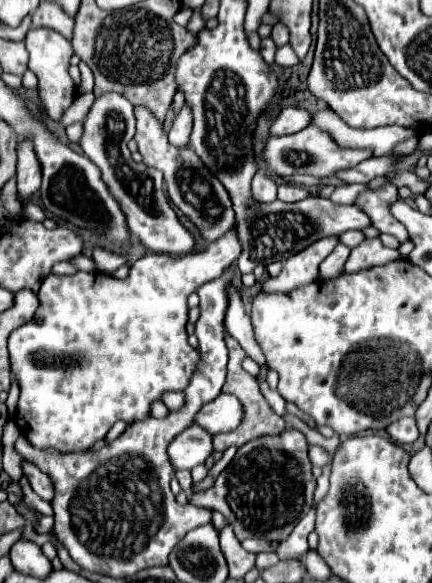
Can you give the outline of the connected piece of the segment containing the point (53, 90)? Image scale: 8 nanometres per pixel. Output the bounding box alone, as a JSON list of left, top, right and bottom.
[25,29,75,121]

